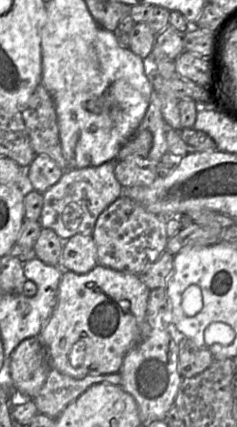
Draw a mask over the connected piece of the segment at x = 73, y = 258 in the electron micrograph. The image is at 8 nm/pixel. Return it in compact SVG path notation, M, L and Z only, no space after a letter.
M77 234L64 241L59 267L86 274L96 265L97 250L92 235Z

